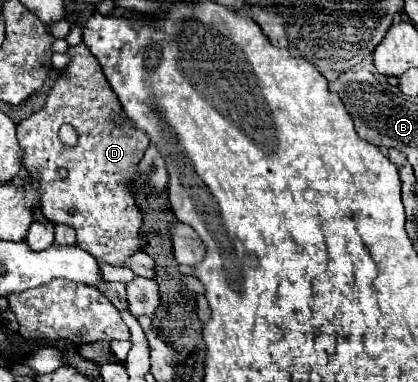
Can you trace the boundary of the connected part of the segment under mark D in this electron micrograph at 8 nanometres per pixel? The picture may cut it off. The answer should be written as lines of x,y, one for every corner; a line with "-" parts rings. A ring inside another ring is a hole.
79,43
77,47
69,47
67,55
71,55
71,63
55,81
47,103
41,111
33,113
29,119
17,125
19,145
25,149
23,167
27,173
39,175
39,193
41,193
41,211
53,223
65,223
77,231
77,245
91,253
95,259
105,261
113,267
123,267
125,261
141,249
141,225
143,215
135,201
133,183
137,179
137,165
143,159
143,153
149,145
149,137
145,131
139,131
123,113
123,107
107,83
101,65
85,47
-
63,123
69,123
79,133
79,145
67,147
59,141
57,131
-
59,169
67,169
67,177
59,175

